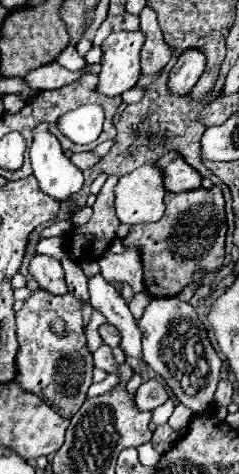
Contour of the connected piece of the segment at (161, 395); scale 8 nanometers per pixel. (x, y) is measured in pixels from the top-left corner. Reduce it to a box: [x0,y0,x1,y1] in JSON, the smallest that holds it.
[134,380,168,410]

